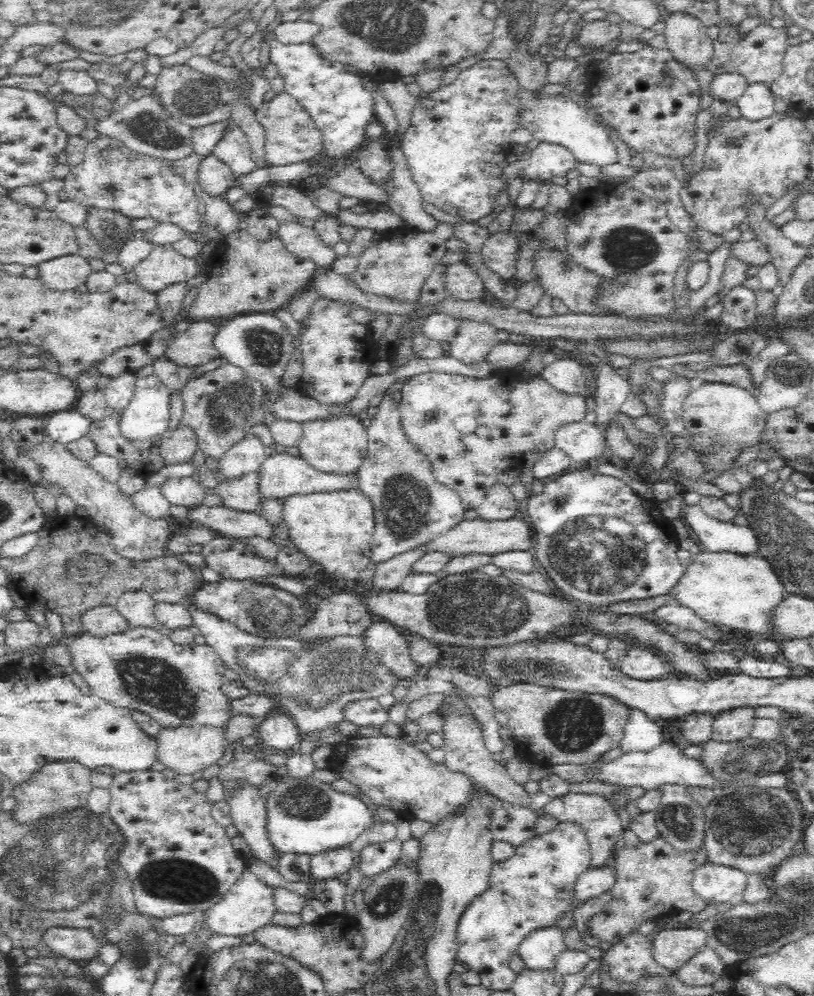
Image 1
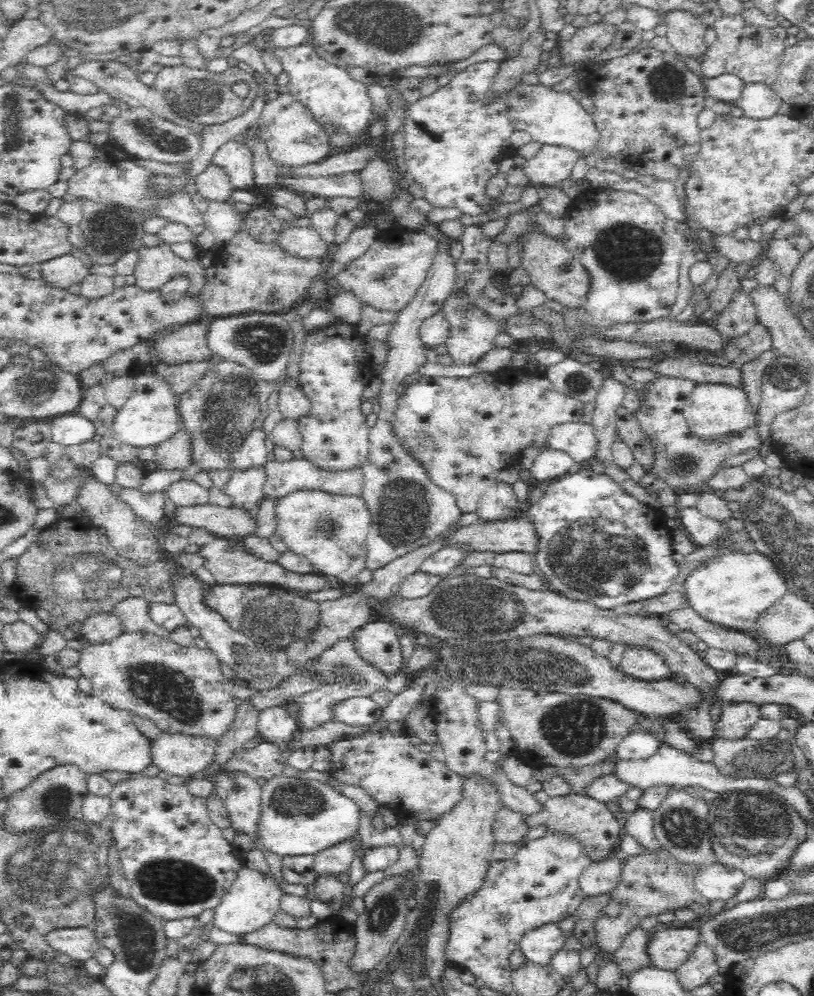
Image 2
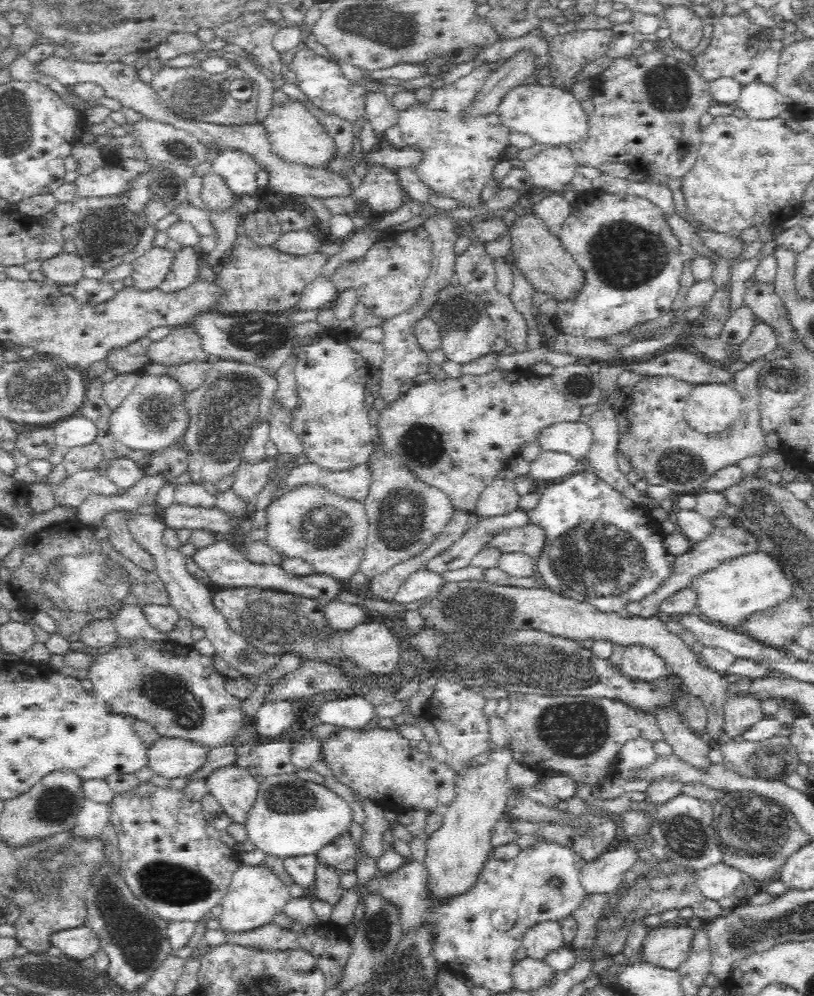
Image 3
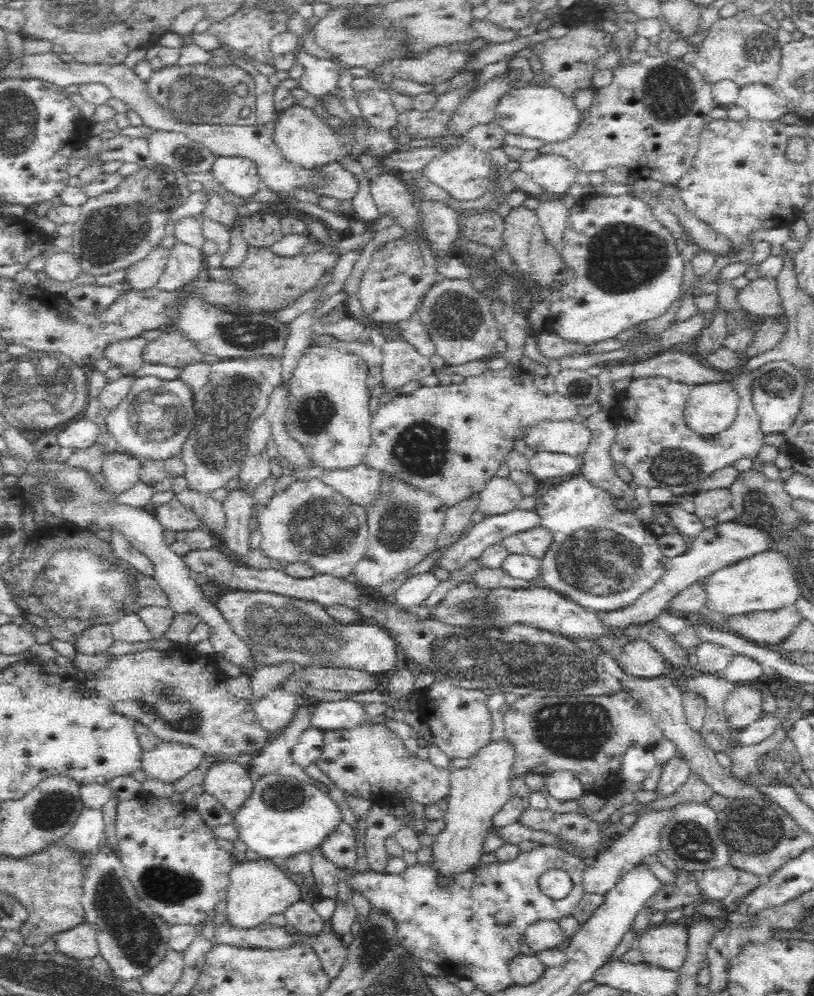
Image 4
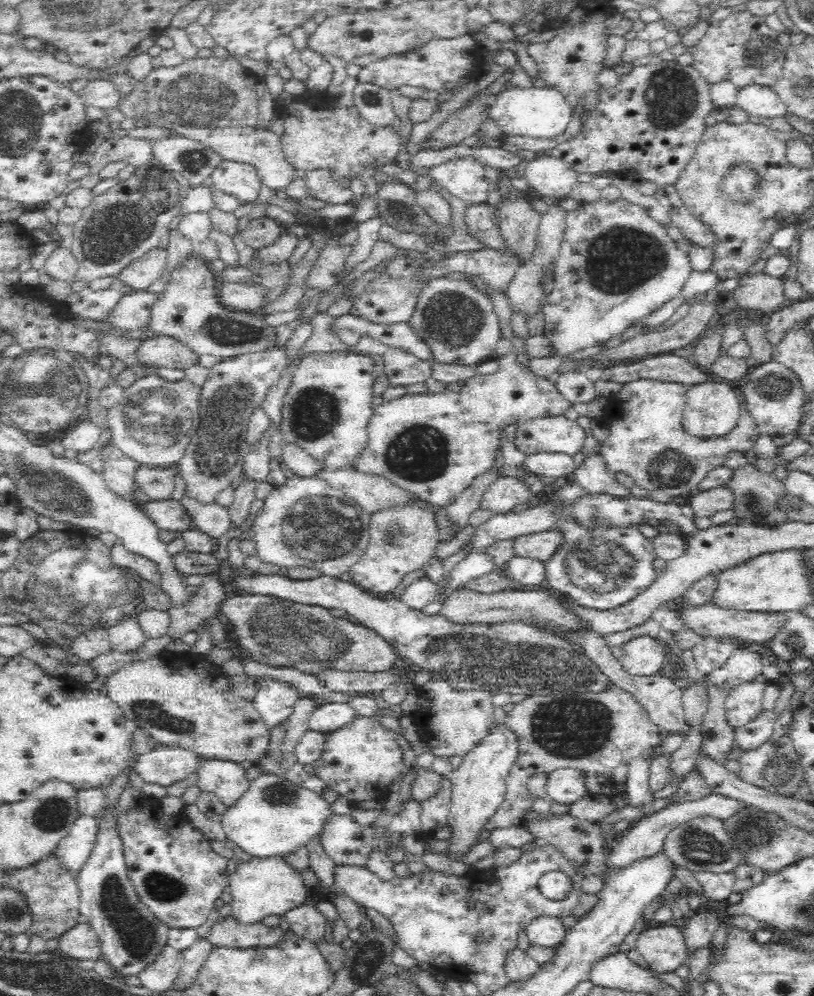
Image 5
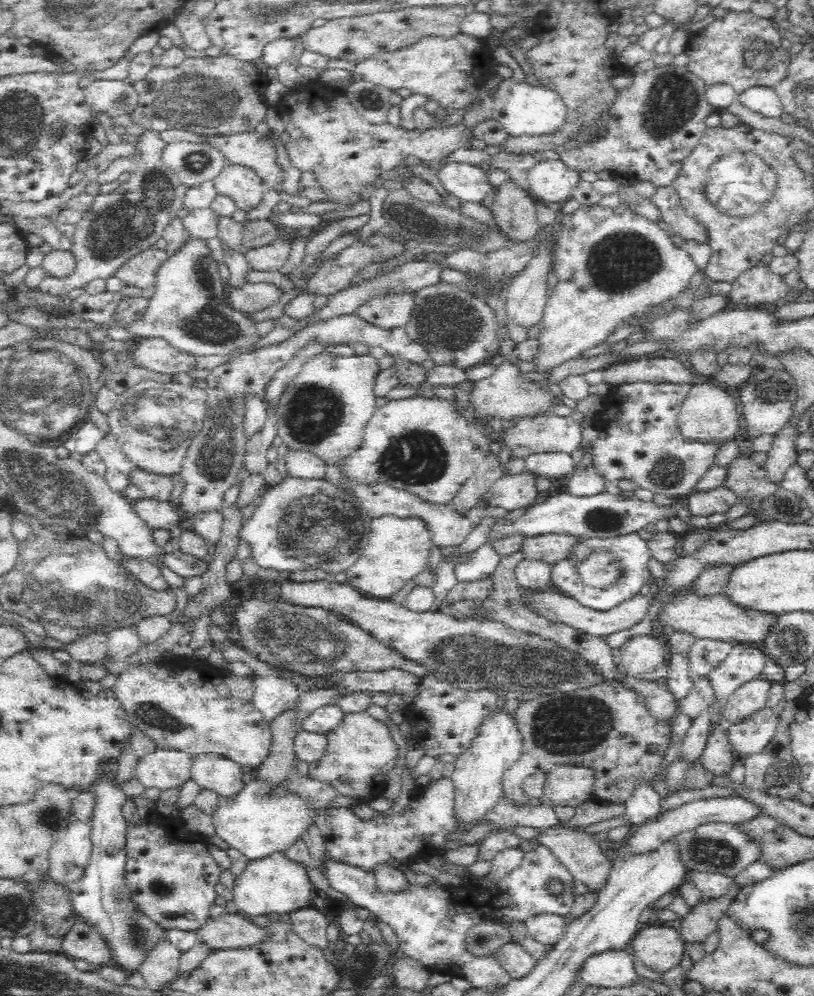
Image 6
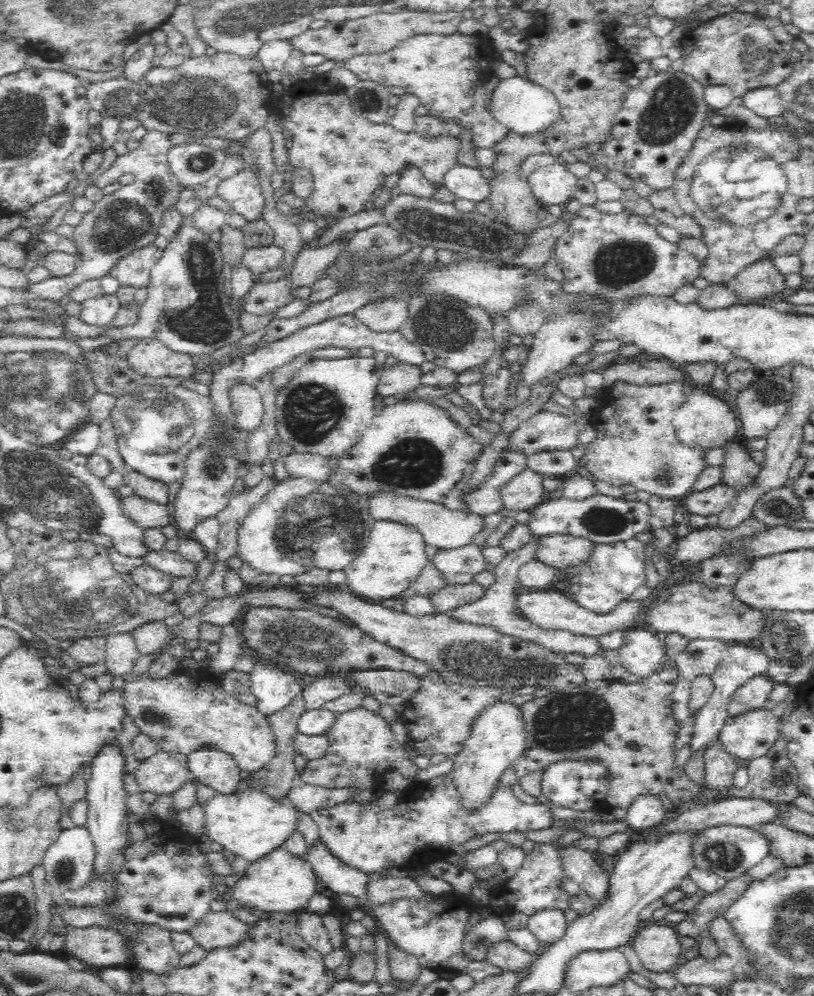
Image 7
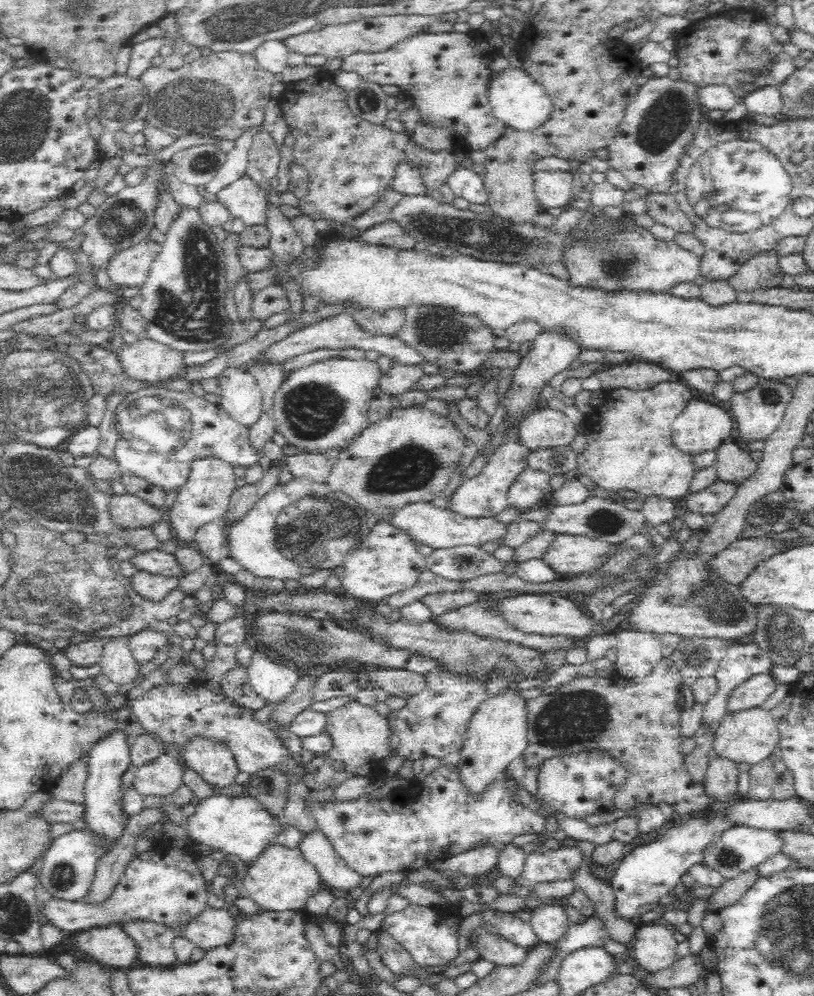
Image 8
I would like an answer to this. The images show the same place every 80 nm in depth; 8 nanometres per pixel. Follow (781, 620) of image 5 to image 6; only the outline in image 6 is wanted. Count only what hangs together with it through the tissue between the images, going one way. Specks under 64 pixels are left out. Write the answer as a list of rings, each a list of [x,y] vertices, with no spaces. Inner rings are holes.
[[[680,592],[664,608],[662,620],[668,630],[683,630],[698,639],[732,641],[739,644],[762,644],[774,625],[778,624],[779,615],[758,612],[732,605],[722,595],[696,598],[690,592]]]

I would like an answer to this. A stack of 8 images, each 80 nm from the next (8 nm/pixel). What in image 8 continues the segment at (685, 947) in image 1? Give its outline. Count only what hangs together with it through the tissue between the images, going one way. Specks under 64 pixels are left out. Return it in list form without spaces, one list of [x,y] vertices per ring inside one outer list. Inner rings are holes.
[[[661,922],[652,925],[638,925],[630,944],[632,955],[650,972],[660,972],[672,966],[677,960],[673,928]]]

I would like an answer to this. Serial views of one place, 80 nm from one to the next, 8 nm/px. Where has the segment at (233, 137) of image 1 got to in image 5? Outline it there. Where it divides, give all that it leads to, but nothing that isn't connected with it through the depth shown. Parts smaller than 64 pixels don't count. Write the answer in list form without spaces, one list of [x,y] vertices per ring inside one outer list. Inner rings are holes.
[[[221,159],[211,178],[215,186],[246,203],[254,201],[262,185],[256,167],[249,162]]]

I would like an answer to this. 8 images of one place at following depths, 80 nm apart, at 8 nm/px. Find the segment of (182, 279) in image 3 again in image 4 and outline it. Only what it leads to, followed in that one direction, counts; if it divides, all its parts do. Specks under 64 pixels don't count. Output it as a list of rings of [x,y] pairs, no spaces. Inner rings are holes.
[[[176,241],[160,280],[156,283],[159,290],[172,293],[193,283],[205,272],[201,250]]]

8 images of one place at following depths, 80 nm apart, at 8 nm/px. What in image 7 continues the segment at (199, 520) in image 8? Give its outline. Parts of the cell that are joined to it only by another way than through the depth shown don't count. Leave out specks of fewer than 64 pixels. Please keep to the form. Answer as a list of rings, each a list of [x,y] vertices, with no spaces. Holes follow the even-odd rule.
[[[355,315],[338,316],[330,318],[325,322],[299,329],[290,334],[287,338],[273,341],[251,354],[228,362],[226,365],[218,366],[211,372],[210,388],[210,419],[209,426],[205,428],[207,432],[199,440],[199,444],[190,450],[184,462],[184,474],[182,474],[181,487],[177,497],[172,502],[171,509],[175,525],[180,532],[188,534],[200,518],[206,516],[217,516],[226,508],[228,501],[232,497],[232,487],[238,480],[238,467],[243,463],[243,454],[238,449],[238,434],[236,411],[231,399],[231,390],[236,386],[252,386],[257,389],[258,384],[264,380],[264,376],[272,374],[274,370],[284,367],[302,352],[310,352],[316,349],[327,347],[341,347],[358,350],[369,347],[374,351],[385,352],[387,356],[396,357],[401,364],[419,367],[426,356],[422,350],[410,343],[400,330],[389,332],[376,332],[368,328],[366,324],[360,322]]]

